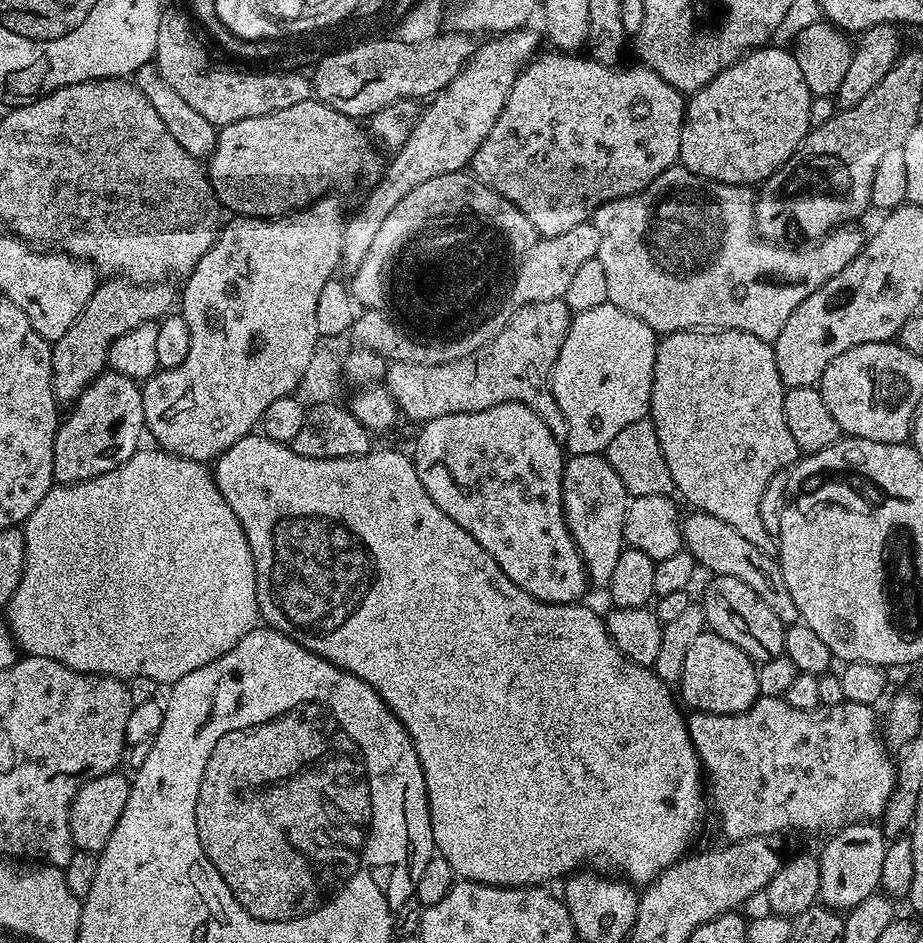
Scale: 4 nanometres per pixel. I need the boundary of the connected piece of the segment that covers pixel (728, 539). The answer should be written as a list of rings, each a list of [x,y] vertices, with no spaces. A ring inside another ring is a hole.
[[[695,510],[689,511],[683,517],[684,548],[696,560],[701,569],[704,568],[712,576],[729,576],[738,578],[738,582],[746,582],[762,602],[768,600],[768,584],[786,585],[786,578],[782,578],[780,561],[776,556],[762,554],[758,546],[752,545],[748,539],[742,538],[734,526],[722,522],[722,518],[714,518],[714,514],[706,514]]]

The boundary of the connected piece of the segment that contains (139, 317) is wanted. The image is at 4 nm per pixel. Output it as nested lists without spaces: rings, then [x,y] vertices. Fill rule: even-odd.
[[[108,278],[97,283],[94,294],[90,294],[90,302],[86,302],[82,314],[78,314],[76,324],[70,326],[70,330],[66,330],[66,334],[62,334],[62,338],[58,338],[52,344],[52,389],[61,405],[71,405],[72,401],[82,394],[85,386],[105,371],[108,362],[108,345],[114,342],[114,338],[134,330],[134,326],[142,326],[142,322],[151,320],[159,322],[177,307],[178,292],[170,285],[171,283],[168,282],[133,284],[131,280],[123,278]]]

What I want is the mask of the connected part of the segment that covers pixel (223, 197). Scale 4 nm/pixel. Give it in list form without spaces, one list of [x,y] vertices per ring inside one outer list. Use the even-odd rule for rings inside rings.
[[[310,98],[306,102],[297,102],[295,106],[286,106],[286,110],[274,110],[274,114],[262,114],[258,118],[242,118],[242,122],[225,124],[217,131],[216,148],[212,151],[212,155],[206,164],[208,181],[212,183],[212,189],[216,191],[216,197],[220,200],[221,205],[227,211],[229,208],[232,214],[259,216],[261,218],[279,218],[289,215],[299,209],[308,207],[313,200],[327,197],[331,193],[328,191],[335,184],[342,183],[343,180],[356,180],[359,176],[372,176],[371,178],[376,178],[381,175],[382,160],[380,164],[379,154],[372,149],[373,141],[370,139],[369,133],[365,129],[364,133],[356,124],[359,123],[353,117],[342,114],[338,110],[334,110],[330,105],[323,104],[321,100],[315,98]]]

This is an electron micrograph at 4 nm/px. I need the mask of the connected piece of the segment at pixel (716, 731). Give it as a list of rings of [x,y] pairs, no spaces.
[[[761,696],[760,699],[755,700],[745,712],[739,712],[738,714],[710,714],[709,712],[698,712],[693,711],[691,715],[687,717],[688,721],[688,733],[692,739],[692,745],[694,750],[698,754],[700,759],[703,771],[706,773],[706,784],[710,789],[710,808],[716,811],[716,816],[720,819],[720,832],[725,837],[725,841],[731,842],[734,840],[745,840],[751,836],[766,836],[769,838],[775,837],[775,832],[828,832],[824,834],[832,834],[837,830],[844,827],[845,824],[855,824],[857,822],[872,822],[877,818],[883,817],[884,807],[886,802],[890,798],[890,794],[896,788],[896,774],[897,774],[897,765],[894,763],[894,760],[891,760],[884,751],[886,751],[886,745],[882,739],[882,728],[878,723],[878,716],[876,720],[876,711],[877,709],[870,704],[859,704],[858,702],[850,702],[845,700],[843,704],[838,706],[830,706],[815,708],[814,710],[794,710],[794,706],[790,706],[790,702],[786,702],[782,696]]]

